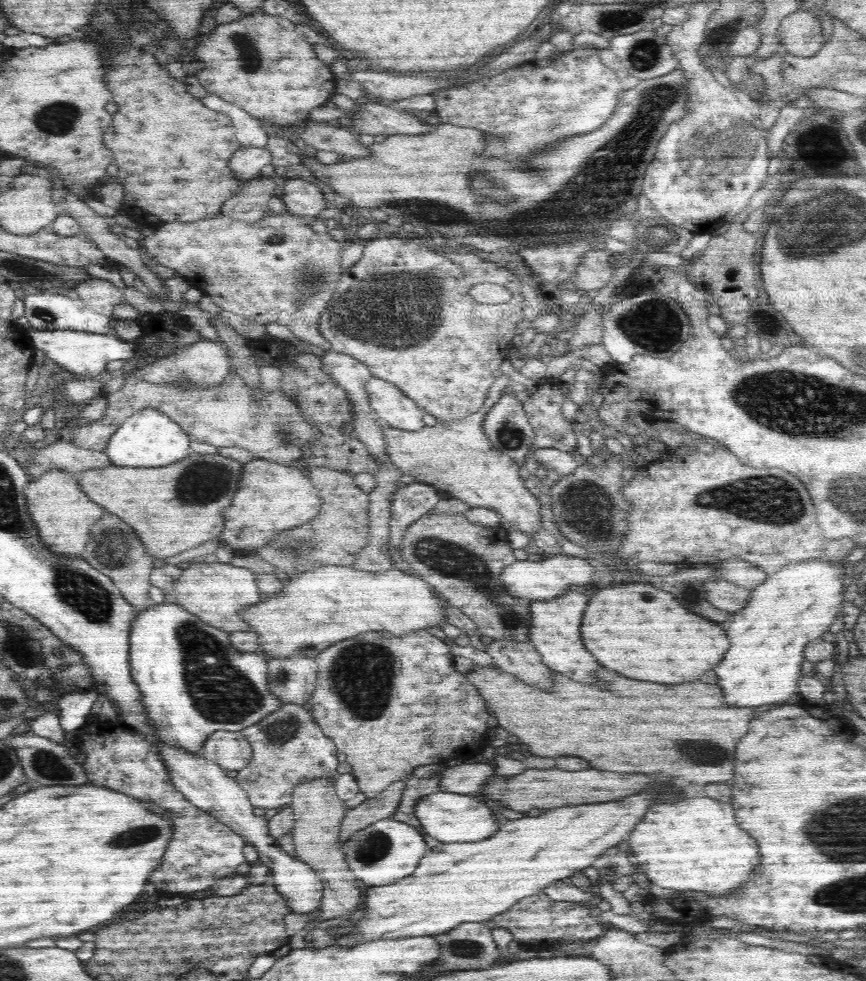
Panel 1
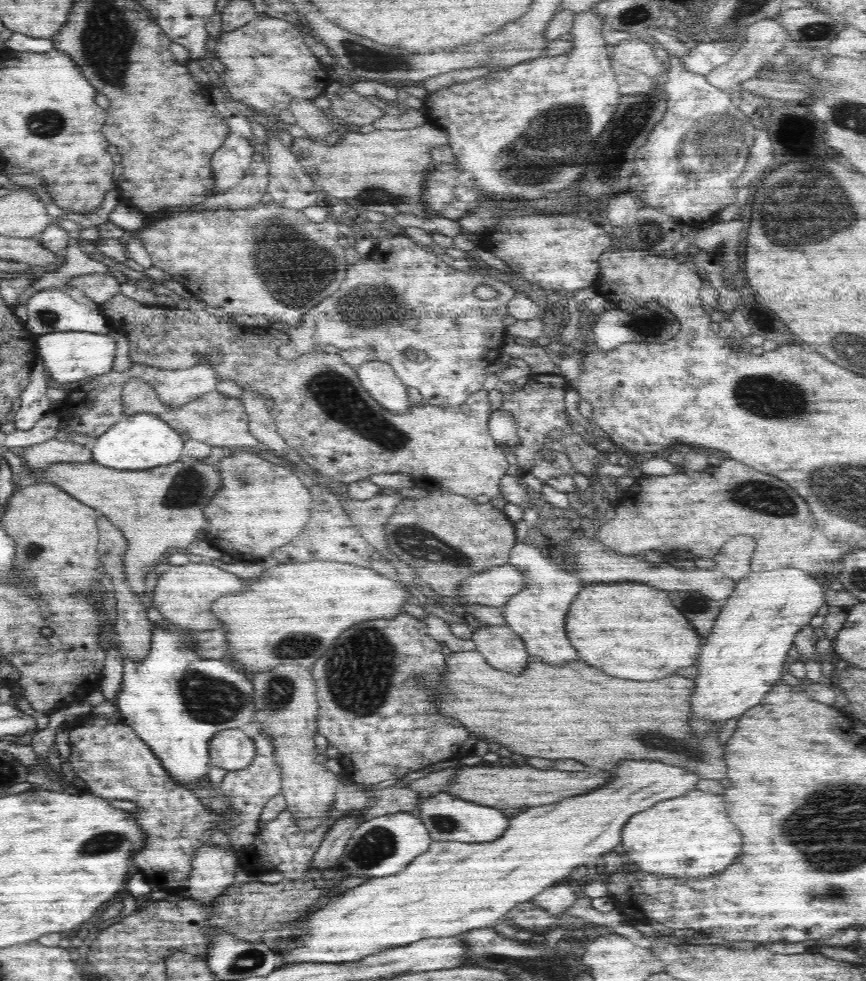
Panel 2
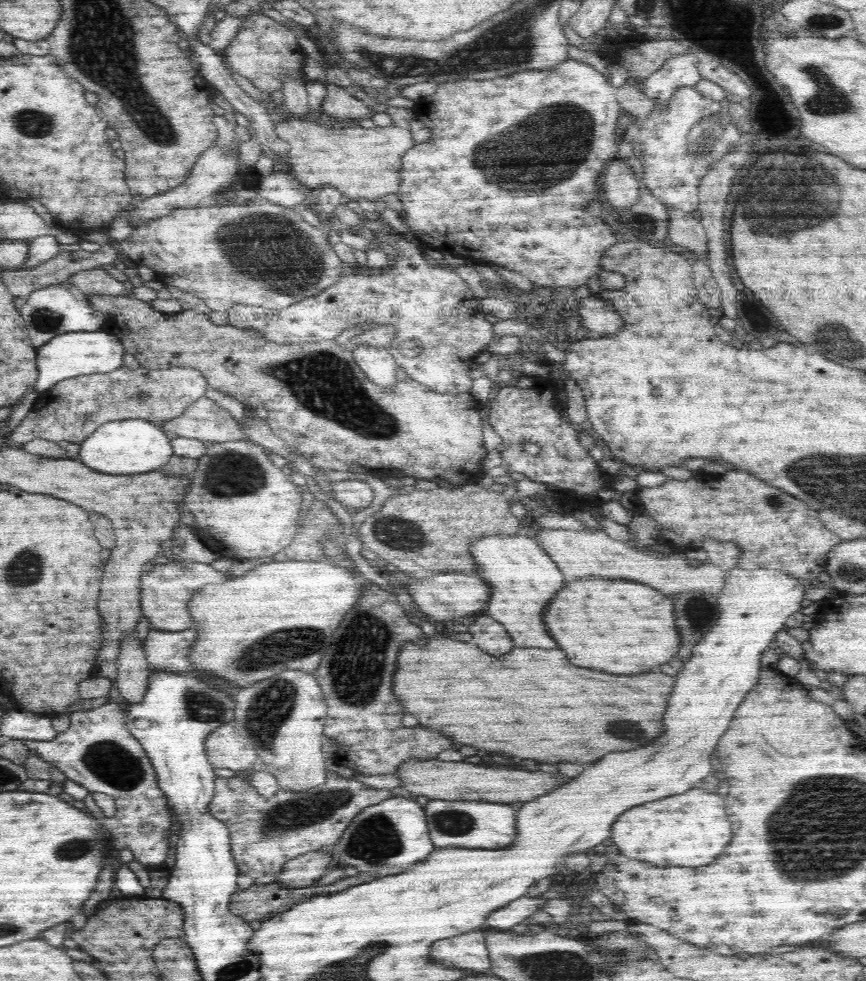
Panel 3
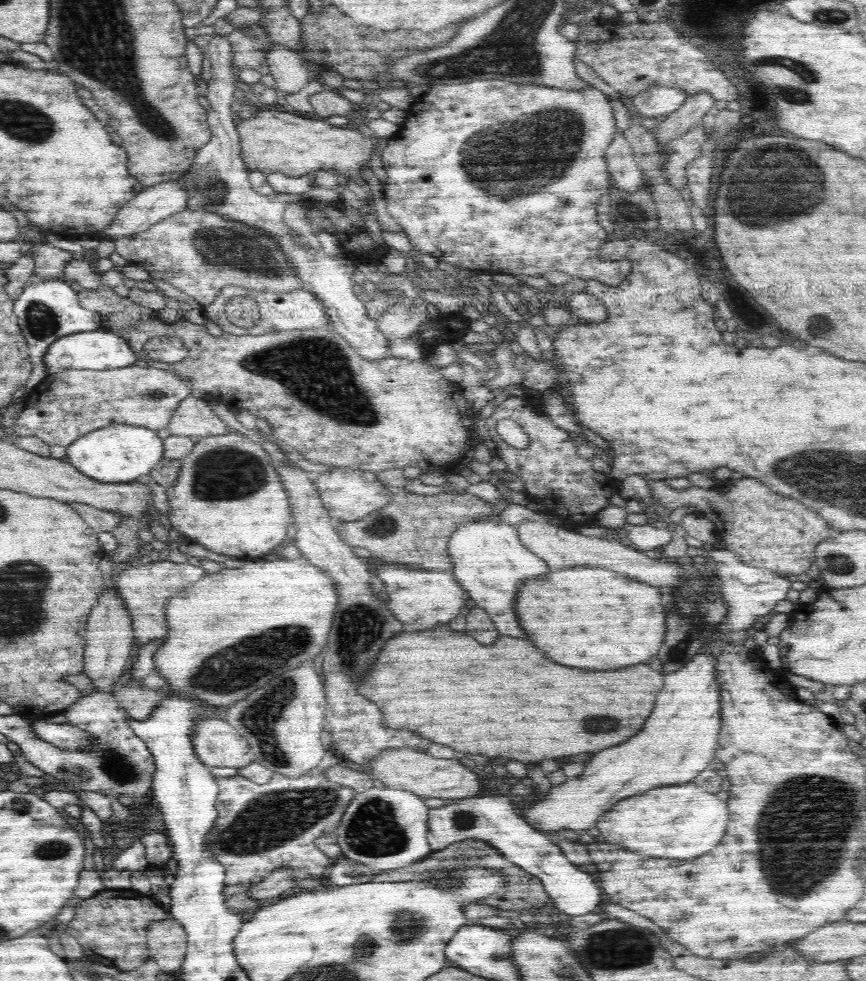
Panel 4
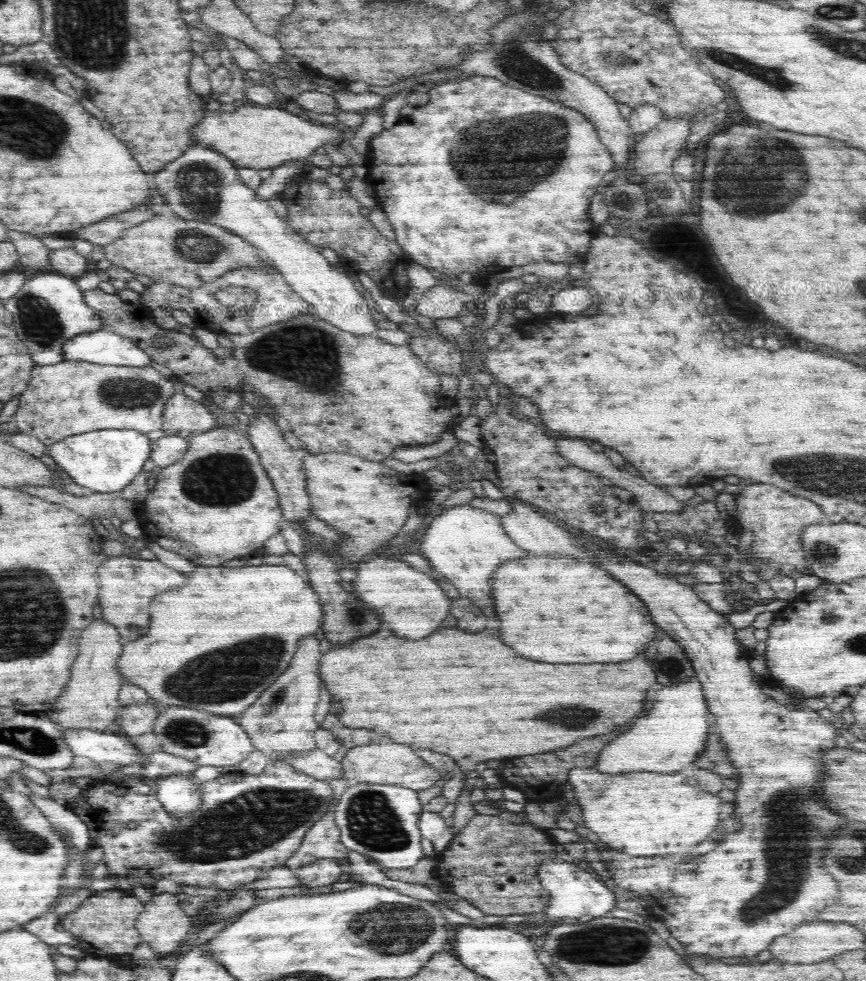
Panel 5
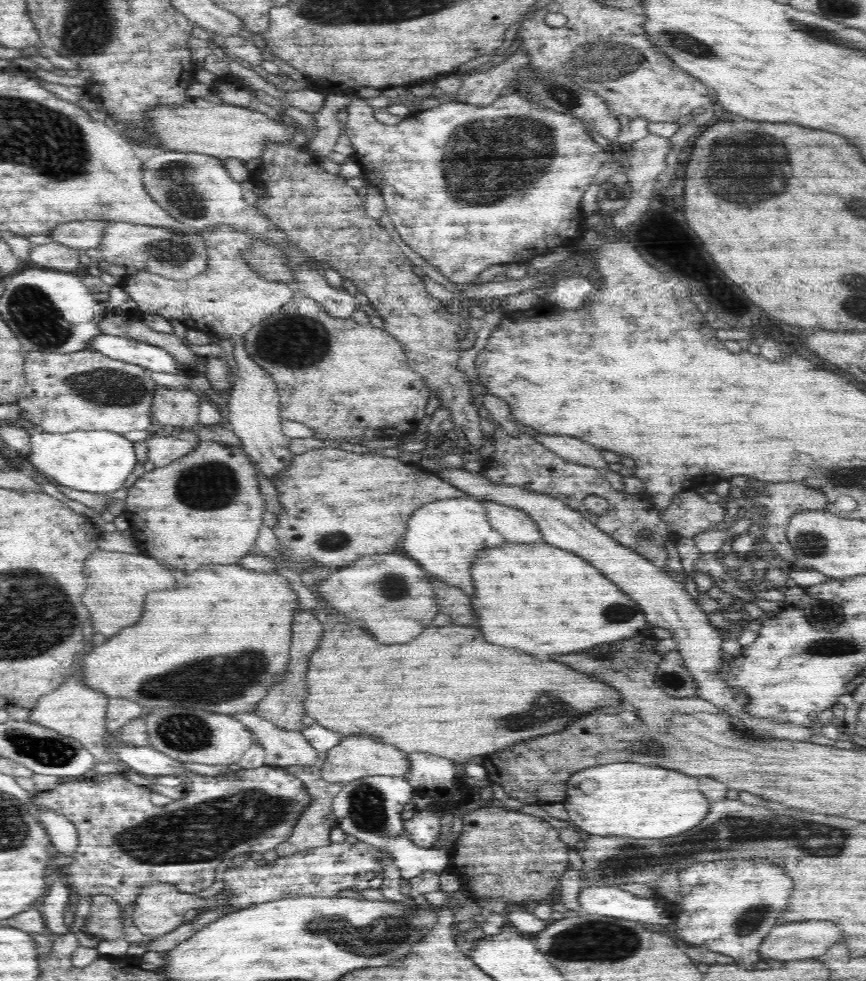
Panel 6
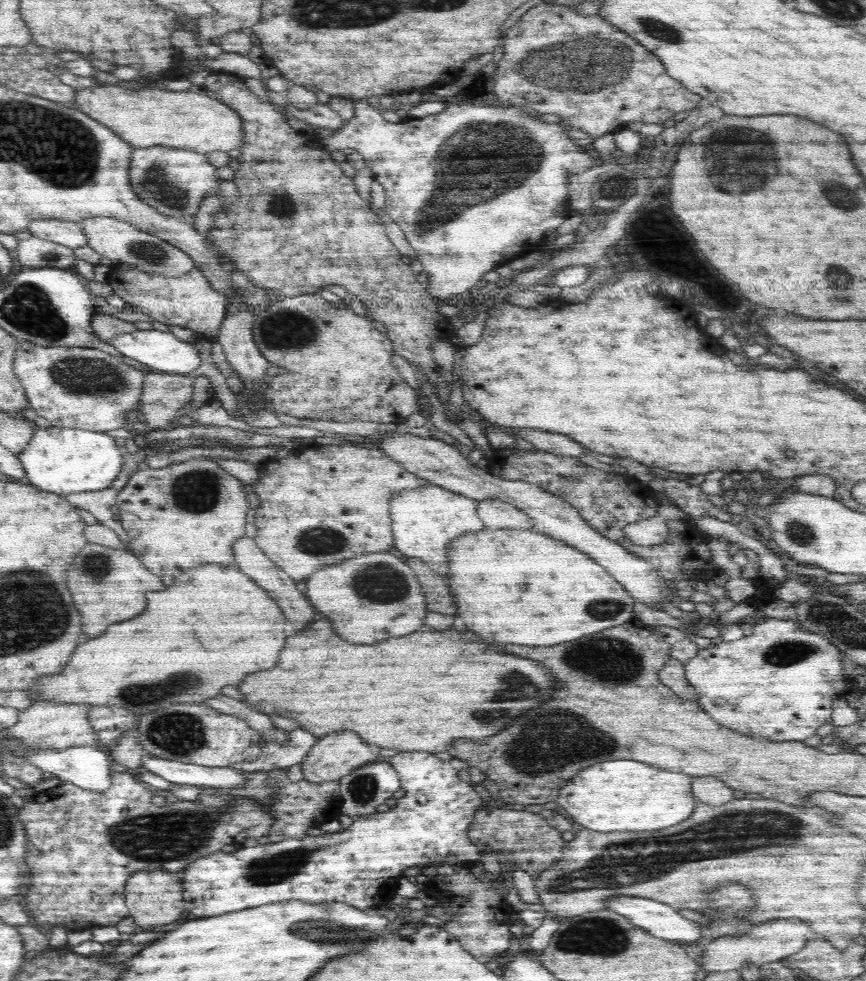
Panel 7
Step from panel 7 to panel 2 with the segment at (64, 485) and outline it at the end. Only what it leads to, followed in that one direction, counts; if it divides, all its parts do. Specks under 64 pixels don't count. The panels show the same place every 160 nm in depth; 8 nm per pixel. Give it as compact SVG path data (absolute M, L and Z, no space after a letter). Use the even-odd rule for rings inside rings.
M139 413L124 417L120 422L110 426L102 436L97 437L89 445L94 462L118 470L139 471L162 467L162 464L175 463L185 458L184 440L172 425L158 416Z

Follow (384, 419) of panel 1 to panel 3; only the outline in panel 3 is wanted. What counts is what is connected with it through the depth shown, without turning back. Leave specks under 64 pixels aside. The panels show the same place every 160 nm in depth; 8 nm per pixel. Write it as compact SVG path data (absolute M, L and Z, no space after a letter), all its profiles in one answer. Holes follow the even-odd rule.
M361 345L352 350L356 364L364 370L368 380L378 386L394 386L396 380L397 364L395 358L384 348Z

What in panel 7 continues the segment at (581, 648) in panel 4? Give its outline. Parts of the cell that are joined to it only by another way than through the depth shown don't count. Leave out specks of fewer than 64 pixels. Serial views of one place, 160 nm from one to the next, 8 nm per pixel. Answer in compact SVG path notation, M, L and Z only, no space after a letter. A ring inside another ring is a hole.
M485 527L480 532L462 534L450 542L448 549L450 576L444 580L449 596L454 596L466 628L486 642L554 646L620 626L634 618L634 598L604 567L577 548L533 529Z

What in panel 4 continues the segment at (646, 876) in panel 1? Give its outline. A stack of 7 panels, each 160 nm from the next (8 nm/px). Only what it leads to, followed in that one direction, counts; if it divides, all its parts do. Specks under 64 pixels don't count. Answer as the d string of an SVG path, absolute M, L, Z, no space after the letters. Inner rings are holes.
M690 782L624 798L616 802L603 818L598 822L598 830L604 838L592 840L618 844L629 851L638 850L647 857L692 860L720 844L726 834L728 808L716 793L705 792L699 785Z

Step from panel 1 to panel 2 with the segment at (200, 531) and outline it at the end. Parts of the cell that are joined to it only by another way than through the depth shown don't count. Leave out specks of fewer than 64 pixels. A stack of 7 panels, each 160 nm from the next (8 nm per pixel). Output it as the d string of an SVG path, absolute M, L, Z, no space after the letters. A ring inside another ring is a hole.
M188 457L180 460L180 462L176 461L175 463L168 463L162 467L154 467L139 471L125 471L108 468L96 462L86 464L82 464L80 462L56 462L56 464L50 464L48 468L42 468L42 470L30 469L28 466L23 465L22 473L24 473L23 475L26 477L24 482L29 480L27 477L30 473L34 473L34 475L36 475L35 482L52 483L60 487L60 489L64 489L64 491L66 491L66 493L70 496L76 497L76 499L80 502L88 504L88 506L92 506L92 508L96 508L100 516L108 516L108 519L114 523L114 526L116 526L118 530L122 531L122 535L124 535L124 537L126 537L126 541L128 541L128 551L125 553L124 558L122 558L122 563L124 563L124 577L126 577L126 581L128 581L128 585L132 587L132 591L134 591L136 595L140 596L142 596L146 590L146 582L144 580L146 578L146 574L148 574L150 570L153 570L159 562L163 561L171 551L175 551L178 548L186 549L189 544L196 541L196 536L198 536L198 534L206 531L210 521L206 519L206 516L204 516L204 508L212 502L212 498L214 498L214 496L218 494L218 490L222 488L222 477L220 477L220 469L218 469L218 467L215 467L213 464L206 464L200 461L200 459Z

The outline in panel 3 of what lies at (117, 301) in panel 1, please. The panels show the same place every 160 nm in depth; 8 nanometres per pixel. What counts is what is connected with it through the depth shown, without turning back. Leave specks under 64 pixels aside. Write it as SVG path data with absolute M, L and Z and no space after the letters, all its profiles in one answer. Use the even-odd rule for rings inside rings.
M96 268L78 272L73 274L68 283L76 286L85 296L125 296L127 294L124 284L118 282L116 278L112 278L112 276L106 272L106 268Z

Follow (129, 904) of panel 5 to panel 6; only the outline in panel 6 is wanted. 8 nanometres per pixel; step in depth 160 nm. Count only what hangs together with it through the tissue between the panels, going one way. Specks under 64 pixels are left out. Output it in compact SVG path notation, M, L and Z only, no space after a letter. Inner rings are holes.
M96 895L89 899L85 909L89 917L84 926L92 936L102 940L124 938L124 921L120 905L108 895Z

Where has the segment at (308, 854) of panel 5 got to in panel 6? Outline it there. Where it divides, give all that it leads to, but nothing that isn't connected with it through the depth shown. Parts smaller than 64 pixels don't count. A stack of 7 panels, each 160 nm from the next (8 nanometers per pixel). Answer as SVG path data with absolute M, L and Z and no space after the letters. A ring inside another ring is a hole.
M290 766L284 768L288 772L291 772L293 776L300 778L305 788L312 797L312 802L308 806L306 812L296 824L294 830L292 830L290 838L286 838L286 842L282 842L282 846L278 846L275 852L278 852L278 856L292 856L292 854L298 854L302 850L308 850L308 848L316 848L320 846L328 846L332 844L330 841L330 832L337 827L337 820L334 813L332 813L332 803L335 796L344 789L344 783L330 783L324 780L321 774L321 768L317 766L312 767L298 767Z

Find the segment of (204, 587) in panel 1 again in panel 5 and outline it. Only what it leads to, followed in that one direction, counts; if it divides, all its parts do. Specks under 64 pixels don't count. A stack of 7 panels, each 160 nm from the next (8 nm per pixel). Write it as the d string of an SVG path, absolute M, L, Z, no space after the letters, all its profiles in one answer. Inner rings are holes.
M108 556L98 568L100 586L98 588L99 617L118 629L125 642L146 636L150 628L150 602L154 596L188 584L188 576L178 572L158 560Z

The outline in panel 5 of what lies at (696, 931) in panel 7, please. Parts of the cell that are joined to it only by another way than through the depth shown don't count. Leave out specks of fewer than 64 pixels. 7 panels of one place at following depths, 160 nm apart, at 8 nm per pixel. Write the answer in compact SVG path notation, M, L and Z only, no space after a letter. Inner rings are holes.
M563 855L553 859L544 859L537 866L537 877L542 888L550 893L549 905L543 911L550 918L566 918L566 916L580 918L584 914L604 916L616 906L615 894L608 889L605 882L580 869L574 862L566 862Z

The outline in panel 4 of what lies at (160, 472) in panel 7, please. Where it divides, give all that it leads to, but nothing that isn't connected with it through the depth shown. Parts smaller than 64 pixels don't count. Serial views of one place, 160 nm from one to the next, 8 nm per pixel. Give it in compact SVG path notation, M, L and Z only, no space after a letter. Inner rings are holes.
M234 430L228 432L228 434L220 434L220 436L204 436L195 439L194 450L192 450L188 456L181 459L181 464L181 471L179 472L177 483L166 491L169 506L171 507L171 512L169 514L172 526L171 531L178 530L178 532L189 541L200 543L200 545L205 546L205 548L217 554L239 558L243 561L260 559L262 556L271 553L278 544L286 540L288 531L291 530L292 527L290 499L288 499L288 493L286 493L284 485L282 485L280 475L278 475L278 471L276 471L273 460L270 458L270 454L264 449L263 445L254 442L249 437Z

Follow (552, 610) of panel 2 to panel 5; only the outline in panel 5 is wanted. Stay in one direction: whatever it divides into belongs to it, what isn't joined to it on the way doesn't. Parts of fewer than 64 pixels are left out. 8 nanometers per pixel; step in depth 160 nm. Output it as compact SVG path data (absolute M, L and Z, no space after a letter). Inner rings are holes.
M469 504L454 506L435 516L421 538L419 550L433 570L453 584L461 596L469 598L479 609L482 608L481 611L488 618L496 618L492 597L494 570L504 562L529 556L529 553L520 548L504 531L498 515Z

